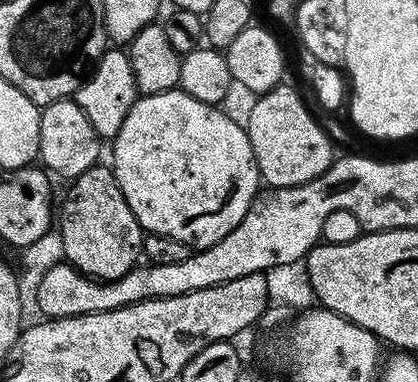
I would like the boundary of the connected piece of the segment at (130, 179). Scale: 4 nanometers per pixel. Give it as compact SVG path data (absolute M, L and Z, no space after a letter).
M175 88L163 94L148 94L139 97L138 101L134 103L132 112L128 112L128 116L124 116L124 124L120 124L120 132L112 140L112 146L114 146L112 169L116 176L116 184L120 184L120 192L124 192L124 200L128 200L128 208L132 208L132 216L136 216L143 231L160 236L172 236L172 240L180 240L195 251L199 251L206 250L212 244L224 240L224 236L228 236L228 232L232 232L232 228L236 228L236 224L240 224L240 220L244 220L248 208L260 193L258 165L245 129L239 123L237 126L228 115L221 114L220 111L218 106L204 104L200 100L188 96L181 88Z

